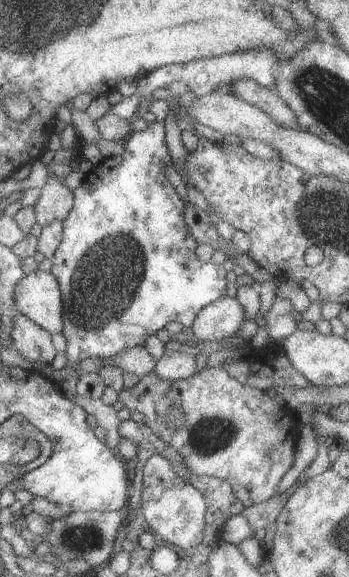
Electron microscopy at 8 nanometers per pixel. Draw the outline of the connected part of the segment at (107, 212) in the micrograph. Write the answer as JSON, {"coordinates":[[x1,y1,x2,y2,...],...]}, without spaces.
{"coordinates":[[157,120,152,124,148,124,148,128,145,131,133,132,123,142,124,151,121,155,103,159,85,175,82,184,74,190,74,211,71,211,69,217,64,220,64,235,55,256,52,258,52,273,59,279,63,289,63,299,66,300,66,326,63,329,63,334,67,337,67,343,69,343,68,353,66,354,67,361,64,366,66,369,65,375,59,385,65,392,67,399,71,399,71,401,75,401,75,395,79,395,78,383,84,373,78,371,77,367,83,360,91,358,107,360,123,351,127,351,127,349,131,349,131,347,145,345,147,343,147,335,156,334,159,329,167,327,172,321,182,324,186,329,191,329,198,319,199,313,206,306,210,306,211,303,227,297,229,294,229,286,231,284,227,281,227,269,211,261,205,263,195,253,199,242,191,235,190,229,185,223,185,208,187,208,188,203,179,197,177,189,173,187,173,183,165,175,164,165,172,163,166,134,165,123]]}

